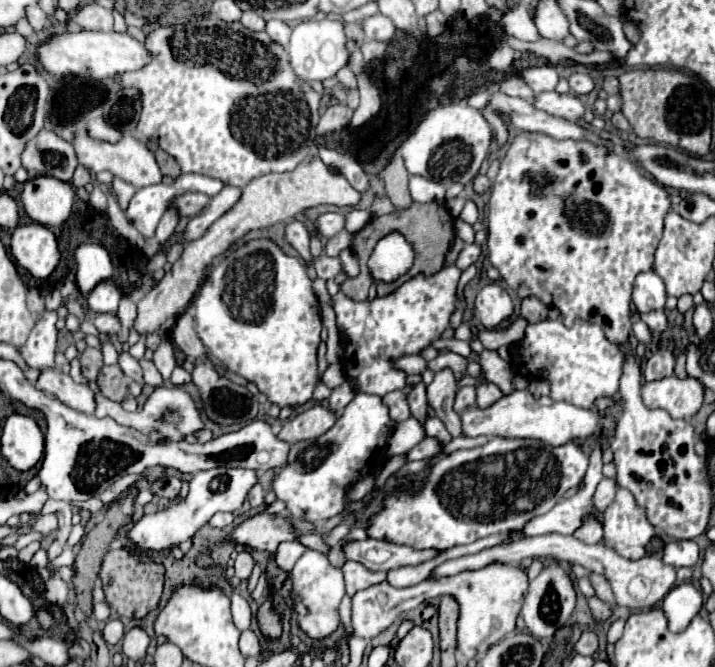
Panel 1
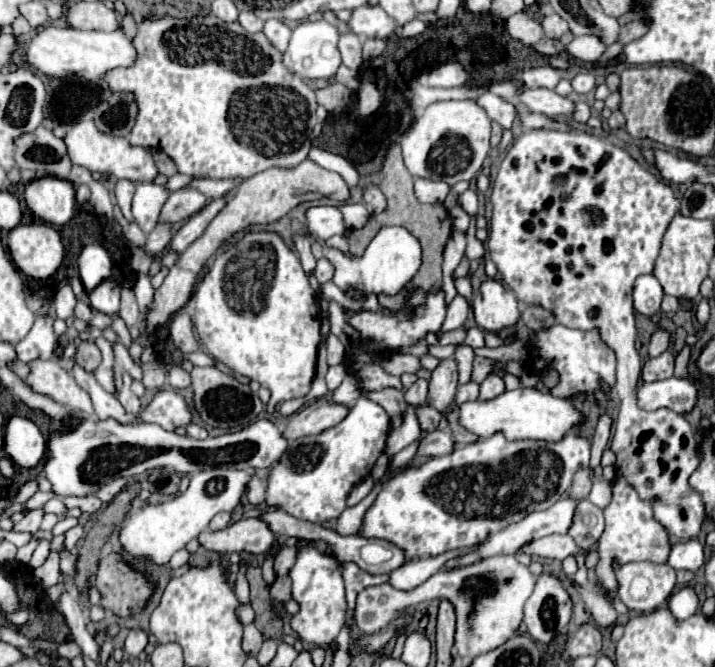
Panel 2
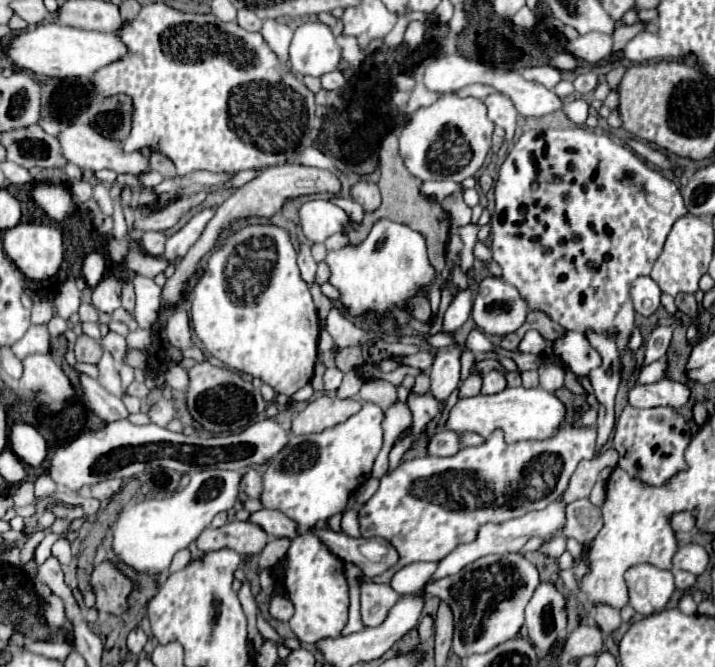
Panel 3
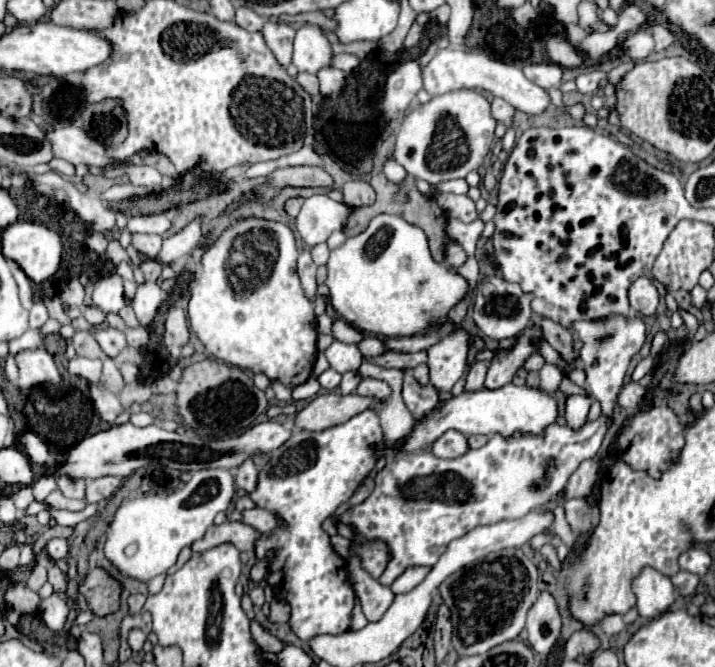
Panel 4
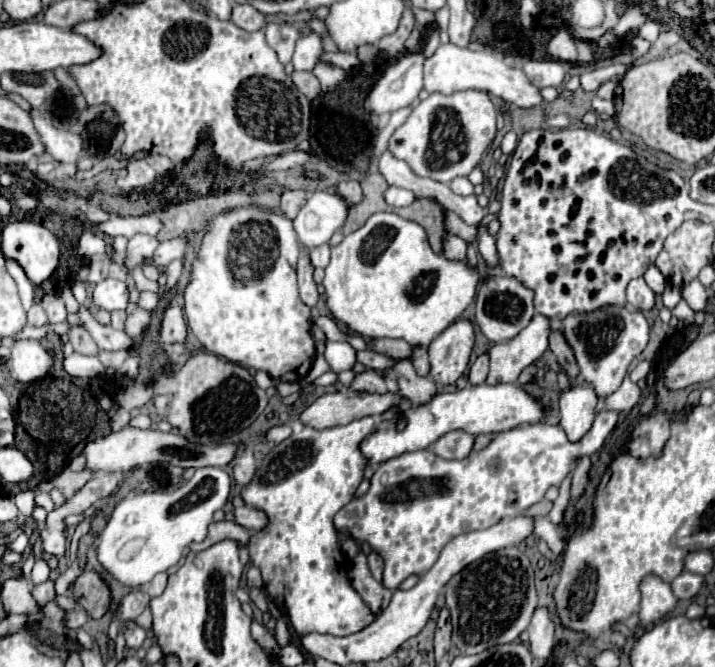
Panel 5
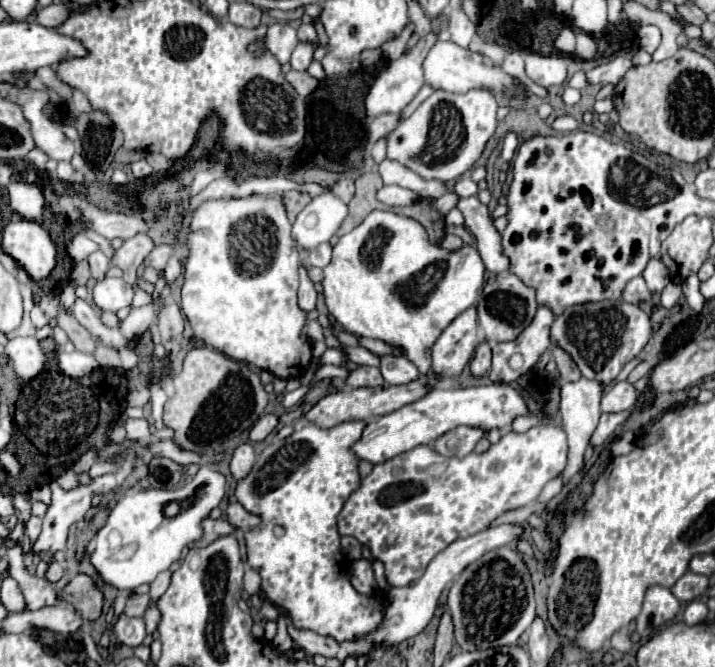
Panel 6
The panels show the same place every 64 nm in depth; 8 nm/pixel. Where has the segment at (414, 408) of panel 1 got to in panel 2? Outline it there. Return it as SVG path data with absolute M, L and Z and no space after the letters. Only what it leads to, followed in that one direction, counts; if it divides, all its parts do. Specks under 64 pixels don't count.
M416 380L408 390L406 390L406 402L410 406L418 406L426 402L428 398L428 380Z

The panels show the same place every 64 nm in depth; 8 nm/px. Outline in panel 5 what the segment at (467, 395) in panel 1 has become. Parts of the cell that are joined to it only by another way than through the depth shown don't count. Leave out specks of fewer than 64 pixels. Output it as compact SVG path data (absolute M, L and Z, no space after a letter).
M484 352L484 354L480 354L478 358L476 358L476 362L470 366L470 374L468 374L468 380L470 380L470 384L482 384L484 380L486 380L486 376L488 376L488 352Z

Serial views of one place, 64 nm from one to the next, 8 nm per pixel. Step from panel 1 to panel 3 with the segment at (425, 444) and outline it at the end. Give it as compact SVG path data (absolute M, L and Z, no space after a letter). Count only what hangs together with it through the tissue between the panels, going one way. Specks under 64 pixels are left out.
M452 430L436 432L428 442L428 454L432 456L454 456L460 452L460 436Z

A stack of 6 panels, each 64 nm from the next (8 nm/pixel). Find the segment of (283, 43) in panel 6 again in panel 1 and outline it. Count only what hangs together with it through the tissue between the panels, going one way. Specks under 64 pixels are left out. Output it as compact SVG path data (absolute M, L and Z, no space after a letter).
M268 20L268 22L266 22L266 34L268 34L276 44L282 44L284 48L286 48L286 44L288 44L288 40L290 40L290 32L292 32L292 28L290 28L286 22L282 22L282 20Z

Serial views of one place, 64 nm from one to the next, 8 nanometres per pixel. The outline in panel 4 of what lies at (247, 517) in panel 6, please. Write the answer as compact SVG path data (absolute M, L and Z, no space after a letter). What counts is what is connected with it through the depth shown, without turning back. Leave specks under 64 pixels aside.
M264 508L244 510L242 512L242 522L248 524L248 526L252 526L260 534L270 534L276 526L280 526L280 520L272 512L268 512Z

